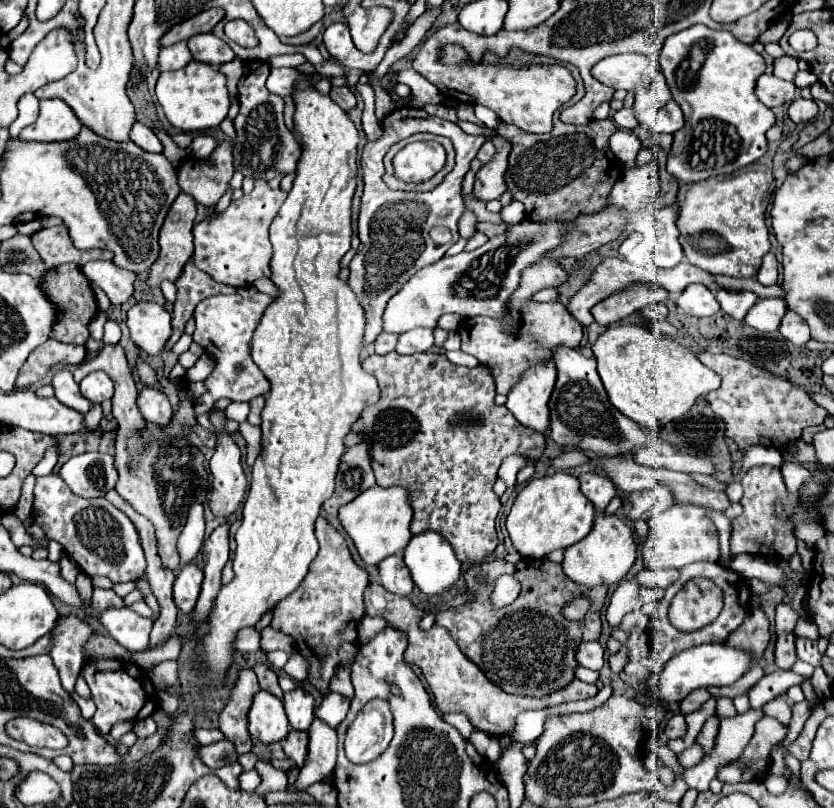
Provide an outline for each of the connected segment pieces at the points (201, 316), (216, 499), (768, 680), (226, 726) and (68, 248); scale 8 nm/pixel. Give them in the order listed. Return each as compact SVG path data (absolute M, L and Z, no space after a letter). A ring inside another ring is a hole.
M258 292L252 298L244 298L240 294L234 294L234 296L212 296L212 298L202 300L196 306L196 332L194 332L192 338L216 362L216 368L204 380L206 392L200 396L200 402L196 402L196 406L194 406L196 416L206 414L210 408L214 408L214 404L220 398L252 400L256 396L264 396L264 394L270 392L268 378L252 362L250 344L252 344L252 334L254 334L256 326L260 324L260 318L262 318L264 310L272 302L274 302L274 296ZM228 306L230 306L230 310L228 310ZM236 364L242 364L242 372L236 372Z
M220 408L210 410L210 424L216 430L216 450L214 456L210 460L210 470L214 476L212 482L212 496L210 496L210 510L216 518L224 518L224 516L232 516L234 510L240 506L240 502L244 500L244 490L246 490L246 476L240 464L240 448L236 446L236 442L232 440L232 434L228 434L224 430L226 426L226 414Z
M776 670L768 676L764 676L750 692L750 706L752 708L762 708L766 702L776 698L776 696L782 696L786 694L786 690L794 684L802 684L802 676L798 674L792 674L792 676L782 676L782 674L788 674L786 670Z
M242 670L226 708L220 712L220 732L236 746L238 754L246 754L252 748L248 732L248 710L258 690L260 686L254 670Z
M64 224L38 230L36 234L32 234L32 242L34 242L34 248L38 250L38 254L42 256L42 260L46 262L46 268L54 268L54 266L60 266L66 262L84 266L86 262L90 262L94 258L106 258L106 260L114 258L110 254L110 250L102 250L102 248L78 250L72 244L68 228Z

